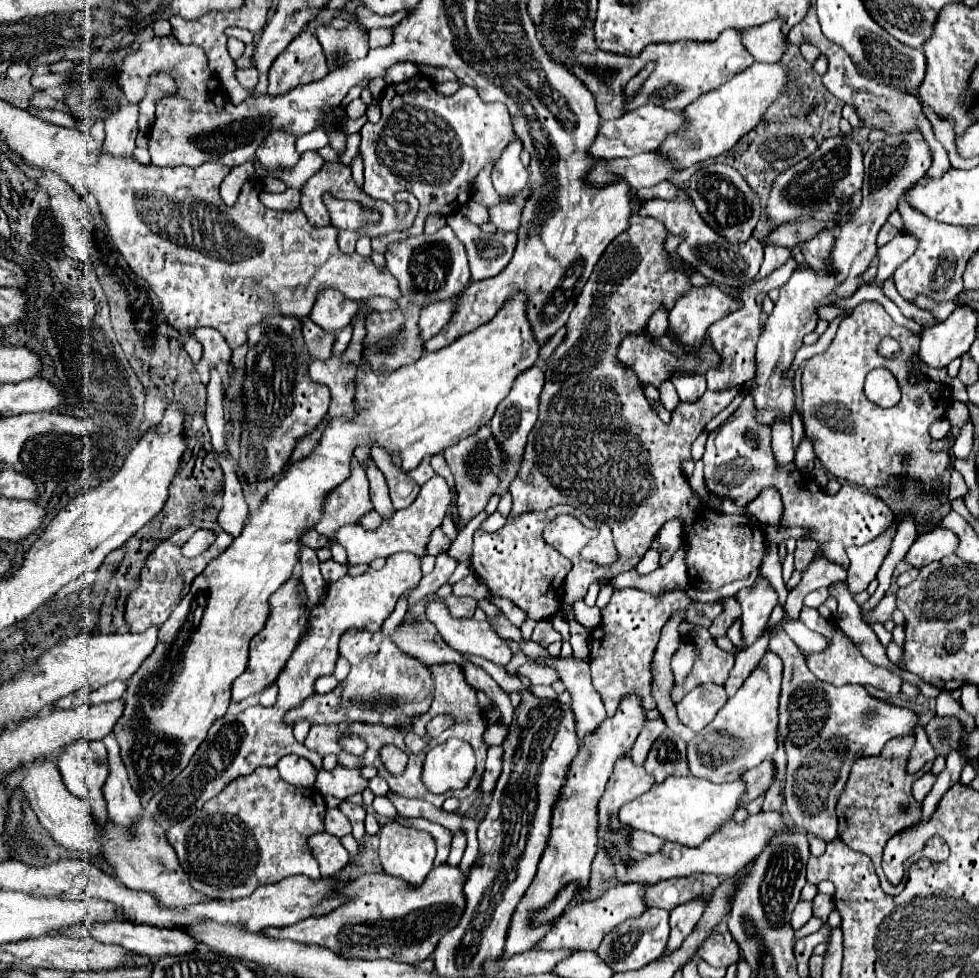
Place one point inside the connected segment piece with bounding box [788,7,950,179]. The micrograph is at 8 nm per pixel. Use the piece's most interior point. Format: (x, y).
(879, 107)

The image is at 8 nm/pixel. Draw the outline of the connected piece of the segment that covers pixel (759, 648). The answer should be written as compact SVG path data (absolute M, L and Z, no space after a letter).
M764 633L754 645L746 647L746 651L738 651L736 655L736 663L724 683L724 689L726 689L726 695L732 697L740 685L744 683L744 679L750 675L750 671L758 665L758 661L762 659L762 655L768 651L768 633Z

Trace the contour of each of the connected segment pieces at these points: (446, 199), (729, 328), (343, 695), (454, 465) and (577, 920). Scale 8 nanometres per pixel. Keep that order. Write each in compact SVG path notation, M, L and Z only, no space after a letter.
M418 75L412 77L410 81L388 85L384 89L380 107L382 107L380 121L378 123L368 121L360 131L362 135L360 151L364 155L364 191L368 191L370 197L384 199L388 203L394 199L396 191L410 191L420 201L420 213L408 231L396 231L372 239L372 251L384 255L388 243L396 243L396 239L408 239L412 235L420 235L428 215L438 213L446 217L450 213L460 211L460 207L466 205L470 199L470 191L476 183L478 173L488 163L496 163L496 159L500 159L500 151L504 151L504 147L508 147L508 143L516 139L516 133L512 127L512 117L508 115L508 107L504 107L504 103L486 103L480 99L478 91L468 85L462 85L460 91L456 91L452 97L444 97L436 93L434 83L428 77L418 77Z
M790 259L784 267L780 267L772 275L768 275L764 279L756 279L752 283L746 283L742 293L740 293L740 299L744 301L744 307L740 311L730 313L728 317L712 323L712 327L708 327L708 339L712 339L712 347L722 359L720 367L714 367L706 375L708 389L718 391L718 389L724 389L724 387L730 387L730 385L744 385L754 377L754 373L756 373L756 343L758 343L758 339L762 335L762 329L764 329L760 325L762 301L766 299L770 289L776 289L776 287L786 283L786 279L792 275L794 267L796 267L796 261Z
M350 629L344 633L342 641L340 641L340 655L344 655L352 669L348 673L348 677L344 681L338 683L336 689L332 689L330 693L314 693L308 699L304 699L298 707L294 707L292 711L288 711L284 715L284 721L288 725L294 725L298 721L312 721L312 723L340 723L340 721L364 721L364 723L384 723L384 725L392 725L392 727L402 727L404 723L408 723L412 719L412 715L418 715L420 711L428 711L430 701L432 701L432 679L430 673L424 669L424 665L420 661L416 661L414 657L398 651L398 647L392 643L392 639L388 639L386 635L382 635L380 631L372 633L366 629Z
M480 427L476 435L470 435L468 439L462 439L460 443L448 447L444 451L444 457L448 461L448 467L456 479L458 489L458 527L464 527L474 515L478 515L486 503L492 497L492 491L496 491L496 471L500 471L500 445L496 439L492 439L492 431L488 427Z
M620 883L612 889L608 889L598 901L586 901L580 903L568 911L554 923L554 927L548 931L548 935L538 943L540 949L576 949L576 951L596 951L600 947L604 935L612 931L612 927L618 927L624 923L624 919L636 919L636 915L642 915L648 911L648 903L644 899L646 891L650 887L636 887L636 883Z

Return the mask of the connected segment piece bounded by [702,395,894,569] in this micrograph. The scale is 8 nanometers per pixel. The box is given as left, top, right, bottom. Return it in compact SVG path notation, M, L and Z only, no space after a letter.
M744 395L742 405L730 415L730 419L726 423L722 423L716 431L712 431L708 435L706 441L706 451L704 451L704 479L706 479L706 487L716 493L716 495L730 495L740 507L744 507L746 503L750 503L764 487L772 487L782 495L782 503L784 503L784 515L780 519L780 525L786 527L802 527L808 529L810 539L814 539L816 543L824 543L826 541L826 557L832 563L838 563L840 567L848 567L848 555L846 549L850 545L864 545L870 543L872 539L880 537L884 531L888 531L888 527L894 525L894 513L888 509L888 505L878 499L876 495L868 495L850 484L845 484L835 497L826 495L818 483L812 477L804 477L796 463L788 463L788 465L780 465L774 459L772 453L772 429L764 427L764 423L756 423L756 407L752 403L750 395Z

